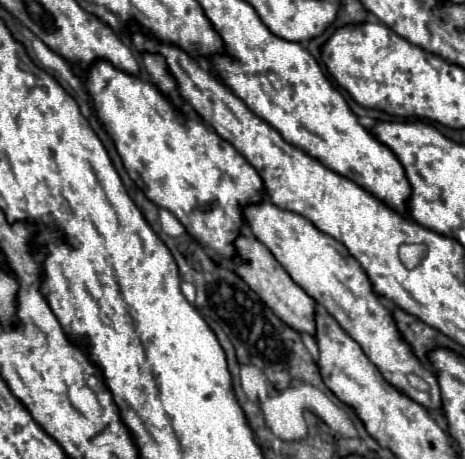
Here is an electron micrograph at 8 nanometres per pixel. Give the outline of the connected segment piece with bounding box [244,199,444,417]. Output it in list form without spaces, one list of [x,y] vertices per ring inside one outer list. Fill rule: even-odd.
[[[264,199],[258,205],[248,205],[244,209],[244,217],[254,237],[270,249],[276,261],[290,273],[294,283],[298,283],[316,303],[320,303],[354,341],[358,341],[362,351],[370,357],[370,361],[374,361],[374,365],[380,369],[386,381],[404,395],[408,395],[412,401],[418,401],[430,413],[442,417],[444,409],[440,401],[440,387],[436,375],[430,369],[426,369],[412,353],[412,347],[406,343],[406,339],[396,327],[392,309],[386,307],[380,295],[374,293],[374,287],[366,271],[346,251],[346,247],[330,235],[318,231],[306,217],[292,211],[282,211],[268,199]],[[408,373],[420,375],[430,385],[430,391],[422,393],[410,387],[406,379]]]

